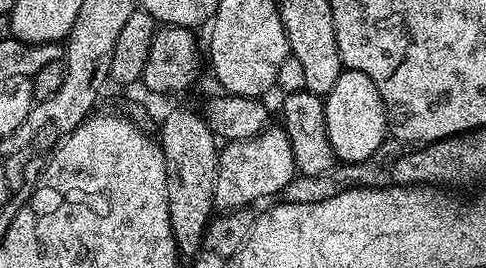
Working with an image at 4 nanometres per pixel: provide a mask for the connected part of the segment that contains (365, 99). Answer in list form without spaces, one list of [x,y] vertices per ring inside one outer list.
[[[344,69],[343,74],[337,76],[337,84],[325,95],[325,124],[329,144],[333,144],[333,152],[340,163],[365,160],[388,137],[387,110],[373,80],[369,80],[365,72]]]

